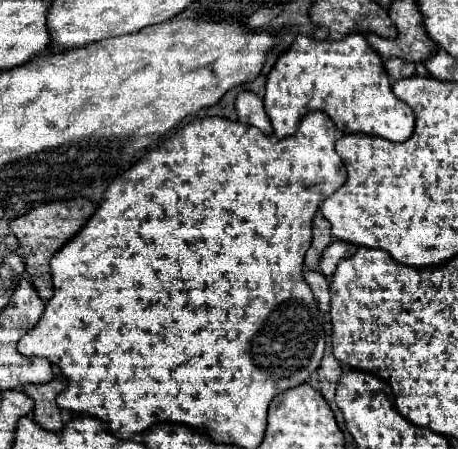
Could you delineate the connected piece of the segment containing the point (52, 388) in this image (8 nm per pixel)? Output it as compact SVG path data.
M63 375L53 377L49 383L39 383L39 385L25 385L23 391L35 401L33 409L33 419L43 425L49 431L61 431L63 429L63 419L61 419L61 409L55 403L55 397L67 387L67 379Z

